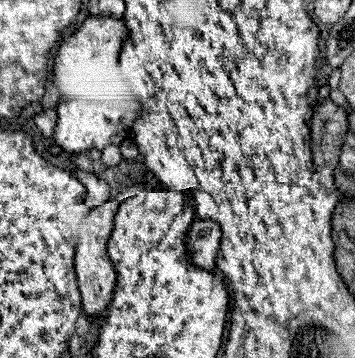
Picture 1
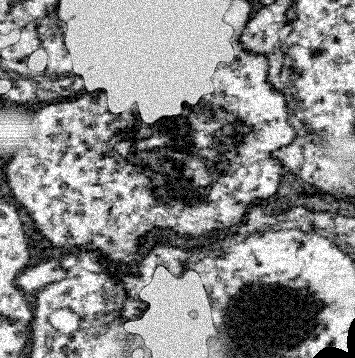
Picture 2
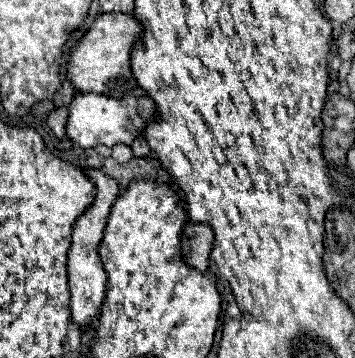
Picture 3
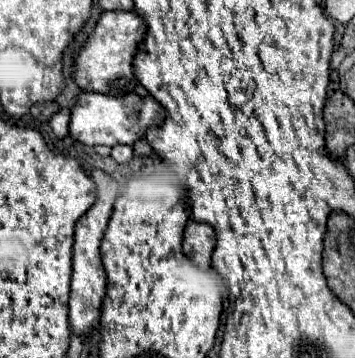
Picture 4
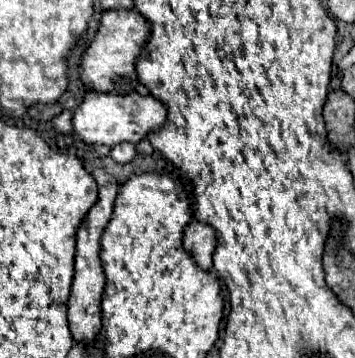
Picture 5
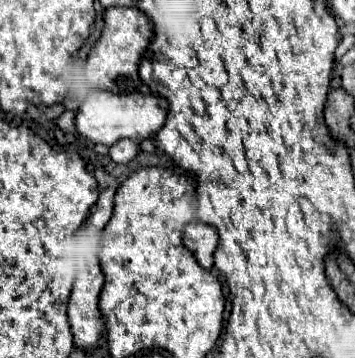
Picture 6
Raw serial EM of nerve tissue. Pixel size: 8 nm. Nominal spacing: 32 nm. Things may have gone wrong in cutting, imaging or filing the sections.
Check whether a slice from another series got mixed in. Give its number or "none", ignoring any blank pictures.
2

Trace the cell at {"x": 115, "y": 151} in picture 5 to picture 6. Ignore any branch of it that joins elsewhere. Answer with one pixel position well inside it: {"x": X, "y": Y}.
{"x": 124, "y": 152}

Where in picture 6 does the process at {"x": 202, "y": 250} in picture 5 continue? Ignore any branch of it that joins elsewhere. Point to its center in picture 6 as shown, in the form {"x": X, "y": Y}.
{"x": 200, "y": 238}

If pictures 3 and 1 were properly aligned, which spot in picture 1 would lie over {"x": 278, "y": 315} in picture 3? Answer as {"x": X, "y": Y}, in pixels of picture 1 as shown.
{"x": 288, "y": 313}

